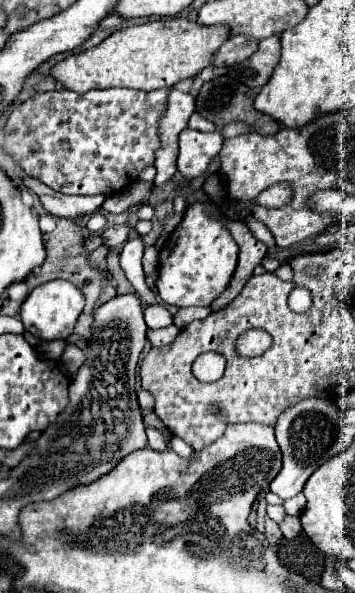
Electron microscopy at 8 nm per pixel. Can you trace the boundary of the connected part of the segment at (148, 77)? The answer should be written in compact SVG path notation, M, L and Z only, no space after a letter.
M179 17L147 21L143 25L131 25L121 31L117 29L97 47L65 57L51 69L51 75L67 89L77 93L109 87L129 87L139 91L173 87L179 79L195 77L199 71L209 67L215 51L227 39L229 31L223 25L203 27L199 23Z

